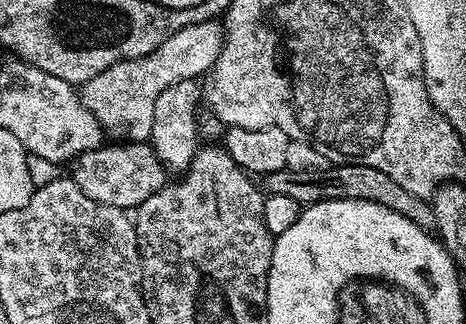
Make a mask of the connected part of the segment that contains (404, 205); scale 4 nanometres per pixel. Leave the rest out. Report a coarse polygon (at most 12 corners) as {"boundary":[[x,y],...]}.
{"boundary":[[361,164],[324,172],[283,168],[263,177],[267,195],[302,206],[378,202],[431,229],[434,210],[390,174]]}

